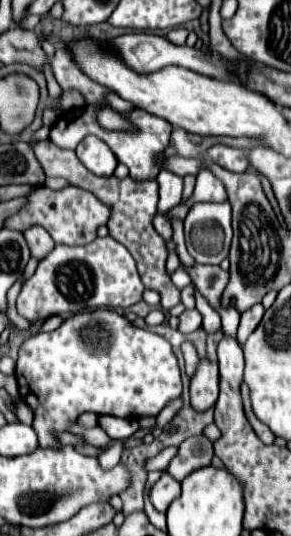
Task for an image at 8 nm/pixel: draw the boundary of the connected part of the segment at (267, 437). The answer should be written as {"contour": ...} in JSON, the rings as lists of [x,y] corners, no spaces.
{"contour":[[[242,384],[242,400],[244,400],[244,410],[246,410],[246,416],[254,428],[254,432],[258,434],[258,438],[264,442],[264,444],[272,444],[274,442],[274,434],[270,432],[270,428],[266,424],[262,424],[256,414],[252,412],[252,404],[250,404],[250,392],[248,392],[248,386]]]}

